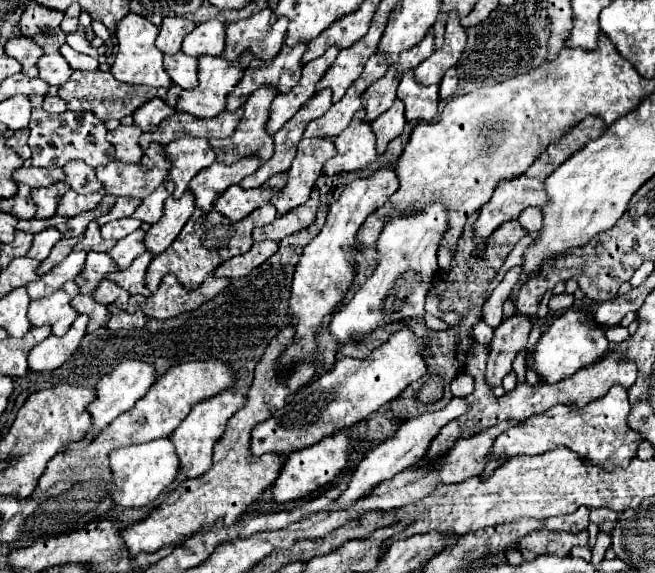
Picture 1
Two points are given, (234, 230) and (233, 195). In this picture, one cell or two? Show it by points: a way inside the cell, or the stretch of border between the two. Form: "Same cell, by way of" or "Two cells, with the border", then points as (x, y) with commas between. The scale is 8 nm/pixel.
Two cells, with the border (213, 210), (221, 213), (230, 221), (241, 221), (256, 209), (271, 203)

